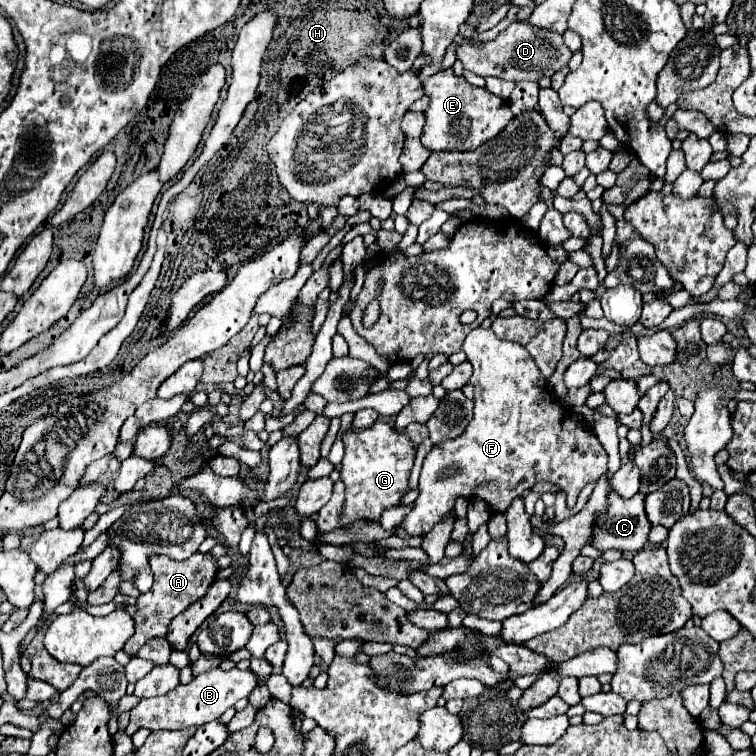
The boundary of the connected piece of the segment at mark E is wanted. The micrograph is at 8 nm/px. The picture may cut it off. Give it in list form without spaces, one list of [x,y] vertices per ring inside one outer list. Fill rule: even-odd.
[[[453,68],[439,70],[423,82],[423,90],[429,96],[429,108],[425,112],[427,122],[421,136],[421,144],[431,152],[441,150],[477,150],[481,144],[495,138],[513,120],[509,104],[499,96],[487,92],[485,88],[475,88],[467,84]]]

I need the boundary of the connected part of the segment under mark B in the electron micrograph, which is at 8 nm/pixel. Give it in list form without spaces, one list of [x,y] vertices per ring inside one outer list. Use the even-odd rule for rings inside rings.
[[[211,668],[203,674],[199,674],[197,678],[193,678],[189,684],[177,686],[175,690],[171,690],[165,696],[139,700],[139,704],[131,710],[131,722],[139,724],[141,728],[147,728],[147,730],[171,730],[171,732],[189,728],[189,726],[203,726],[211,720],[217,720],[237,700],[247,698],[257,684],[259,684],[259,678],[249,668],[247,670]]]

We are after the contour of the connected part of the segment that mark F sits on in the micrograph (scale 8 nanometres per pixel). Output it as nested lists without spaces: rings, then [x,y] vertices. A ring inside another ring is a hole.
[[[475,328],[463,340],[461,350],[467,354],[467,360],[473,366],[473,376],[469,380],[475,386],[473,420],[461,436],[435,444],[425,456],[419,480],[419,498],[403,520],[407,534],[427,534],[437,522],[443,520],[445,514],[453,514],[453,502],[457,498],[477,498],[483,500],[491,512],[505,512],[517,496],[521,496],[525,490],[531,490],[531,486],[541,480],[557,484],[567,494],[567,506],[573,508],[581,488],[599,480],[607,472],[607,452],[603,450],[593,430],[581,428],[577,418],[569,416],[571,410],[563,408],[561,402],[547,392],[547,382],[541,370],[535,366],[531,354],[521,344],[501,340],[491,330]]]

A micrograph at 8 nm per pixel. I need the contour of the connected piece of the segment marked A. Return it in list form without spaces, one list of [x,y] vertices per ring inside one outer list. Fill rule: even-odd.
[[[195,552],[191,558],[183,560],[183,562],[177,562],[169,556],[155,556],[151,554],[149,556],[149,566],[151,566],[151,572],[153,572],[153,586],[149,592],[145,594],[139,594],[137,598],[137,612],[133,614],[133,622],[135,622],[135,634],[131,636],[131,640],[123,646],[125,654],[129,654],[131,658],[137,656],[137,650],[151,638],[157,638],[157,636],[165,636],[167,634],[167,626],[169,622],[181,614],[183,610],[187,610],[193,602],[197,602],[199,598],[203,598],[209,590],[209,586],[213,584],[215,580],[215,574],[219,570],[217,566],[217,560],[211,556],[211,554],[201,554],[201,552]]]

